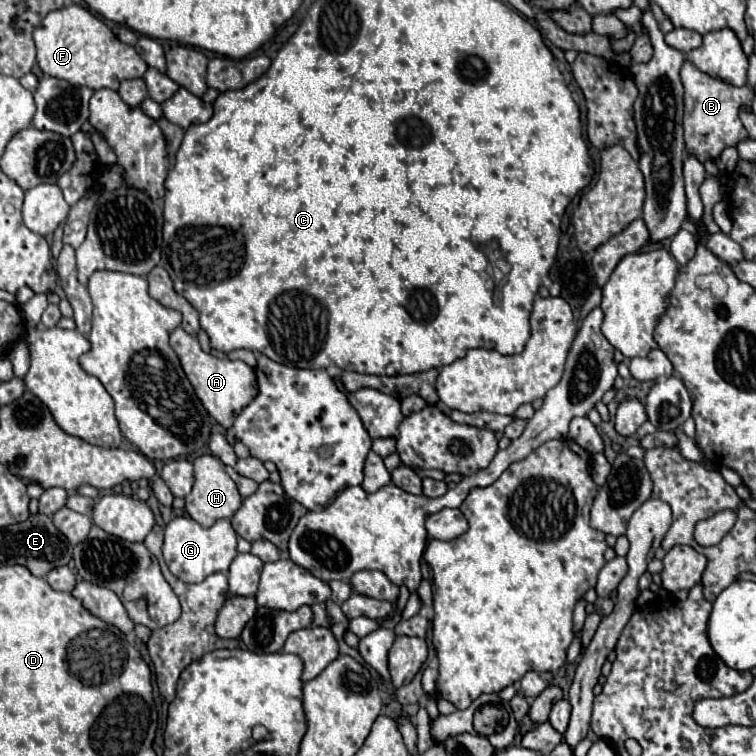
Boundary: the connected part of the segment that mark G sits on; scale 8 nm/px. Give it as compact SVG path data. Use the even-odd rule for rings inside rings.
M175 517L165 525L165 541L163 541L163 557L169 571L185 581L185 583L201 583L211 573L227 573L229 563L237 555L237 533L233 531L227 519L217 521L209 529L201 527L191 517Z

